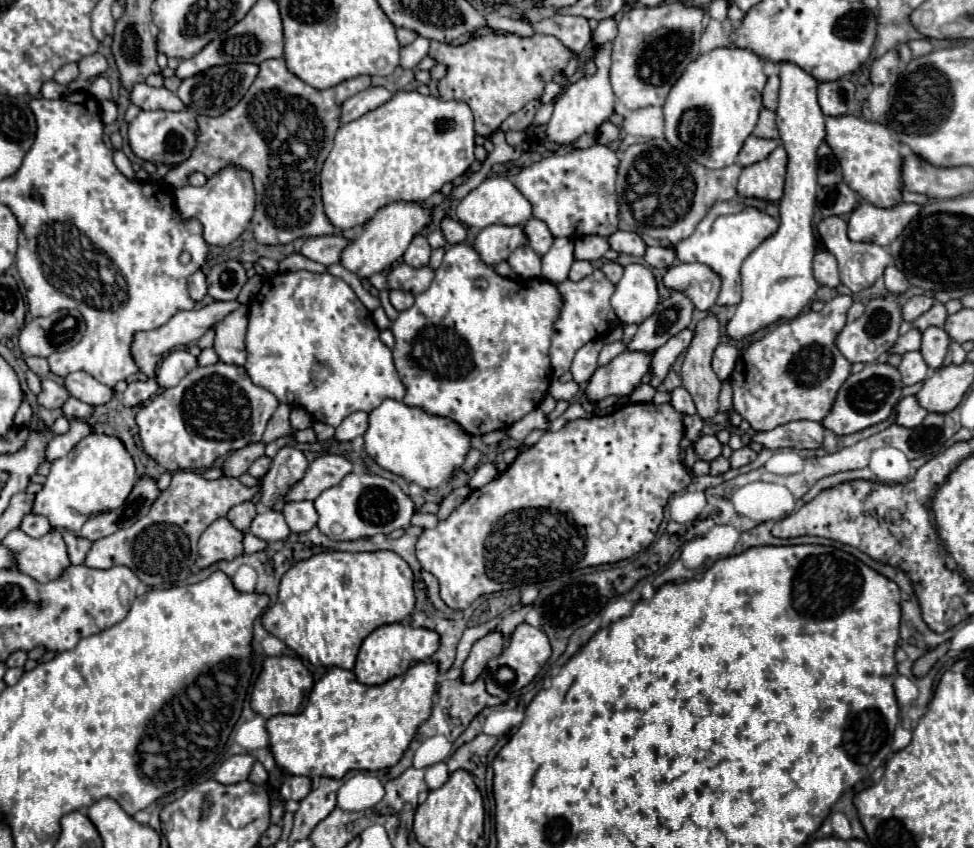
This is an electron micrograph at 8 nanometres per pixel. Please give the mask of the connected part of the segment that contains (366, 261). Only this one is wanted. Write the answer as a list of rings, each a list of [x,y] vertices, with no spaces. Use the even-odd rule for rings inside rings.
[[[391,202],[387,206],[383,206],[367,224],[365,224],[365,232],[351,242],[351,246],[347,246],[341,254],[341,266],[345,266],[347,270],[369,278],[371,274],[383,272],[387,270],[395,260],[399,260],[409,242],[431,222],[433,218],[433,210],[425,208],[421,202]]]

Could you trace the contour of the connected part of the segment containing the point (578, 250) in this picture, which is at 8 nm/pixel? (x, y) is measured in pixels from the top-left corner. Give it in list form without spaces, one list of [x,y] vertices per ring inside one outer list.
[[[585,236],[575,240],[575,260],[597,262],[607,254],[607,250],[609,250],[607,238],[601,236]]]

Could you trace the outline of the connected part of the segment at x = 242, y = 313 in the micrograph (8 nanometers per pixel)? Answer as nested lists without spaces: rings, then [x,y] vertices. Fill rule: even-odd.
[[[241,304],[237,310],[229,312],[215,328],[215,352],[225,364],[243,366],[247,360],[245,332],[247,332],[247,314],[249,308]]]

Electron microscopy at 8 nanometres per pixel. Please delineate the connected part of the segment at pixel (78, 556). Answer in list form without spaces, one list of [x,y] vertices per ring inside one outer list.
[[[63,532],[63,538],[67,542],[67,552],[69,552],[71,564],[75,564],[75,566],[77,564],[83,564],[85,558],[87,558],[87,552],[89,552],[91,542],[79,538],[75,532]]]

